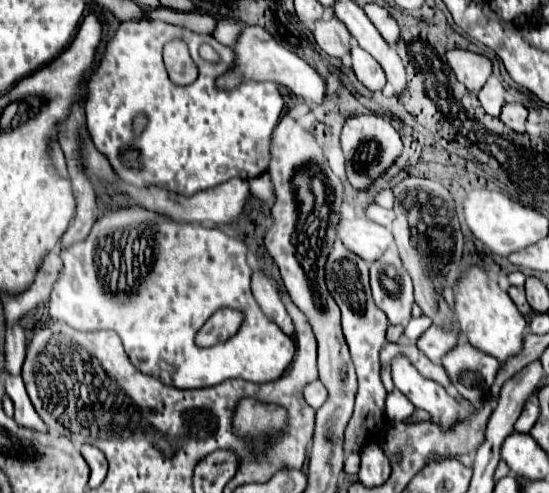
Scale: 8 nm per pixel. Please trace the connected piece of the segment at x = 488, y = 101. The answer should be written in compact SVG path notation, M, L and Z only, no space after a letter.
M491 75L487 79L487 83L483 85L481 91L477 91L477 99L481 101L483 109L493 115L493 117L499 117L499 111L501 111L501 105L507 101L505 97L505 89L503 85L499 83L499 79L495 75Z

